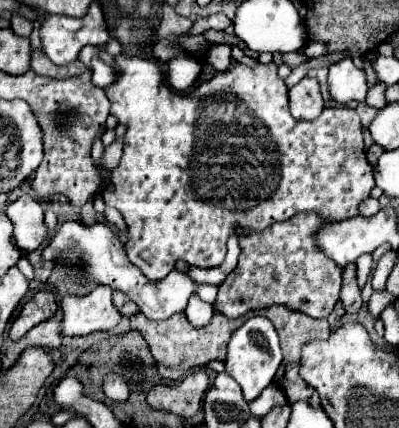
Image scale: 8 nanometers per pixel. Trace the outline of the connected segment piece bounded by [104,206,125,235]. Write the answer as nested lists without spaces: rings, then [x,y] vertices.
[[[106,206],[104,217],[109,223],[117,227],[117,233],[119,233],[119,235],[125,233],[125,221],[123,221],[123,217],[117,209]]]

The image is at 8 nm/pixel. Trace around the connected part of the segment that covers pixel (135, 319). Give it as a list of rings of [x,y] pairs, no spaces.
[[[137,313],[131,317],[131,329],[139,331],[143,339],[149,343],[149,349],[153,353],[157,371],[161,379],[181,379],[189,369],[193,367],[203,367],[213,359],[225,357],[227,351],[227,341],[231,339],[231,333],[245,321],[245,317],[239,319],[227,319],[221,313],[215,313],[211,323],[207,327],[195,329],[187,321],[185,313],[177,313],[165,321],[149,321],[143,313]]]

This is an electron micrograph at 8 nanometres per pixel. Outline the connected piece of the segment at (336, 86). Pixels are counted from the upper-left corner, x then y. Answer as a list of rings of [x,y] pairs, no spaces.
[[[343,59],[329,67],[329,91],[335,101],[365,101],[367,89],[369,85],[365,81],[365,73],[357,69],[353,61]]]

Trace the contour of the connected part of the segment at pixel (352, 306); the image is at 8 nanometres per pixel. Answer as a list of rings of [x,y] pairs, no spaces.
[[[355,263],[343,267],[343,285],[341,285],[341,303],[347,313],[357,313],[361,309],[361,291],[355,281]]]

